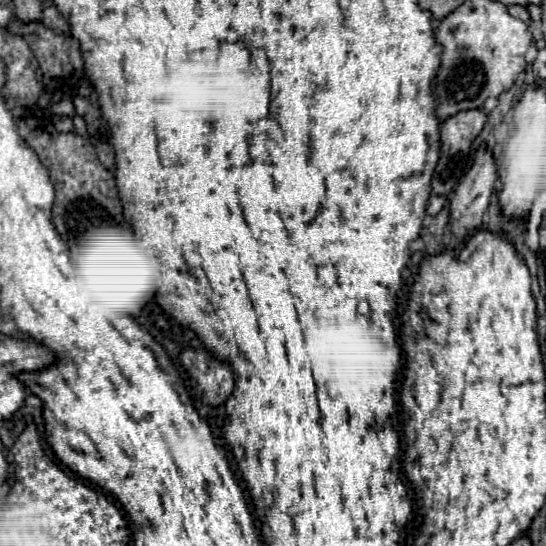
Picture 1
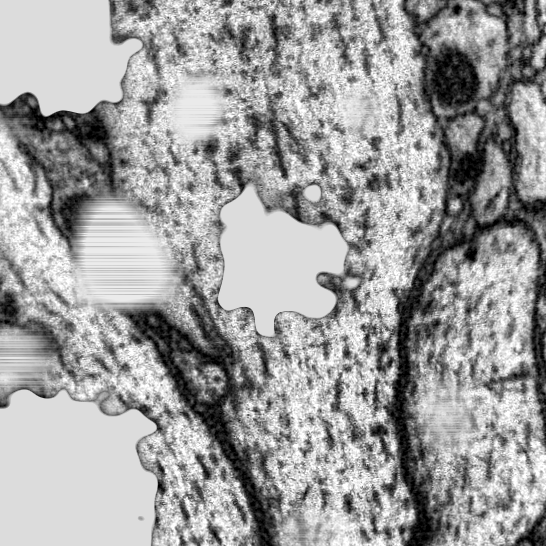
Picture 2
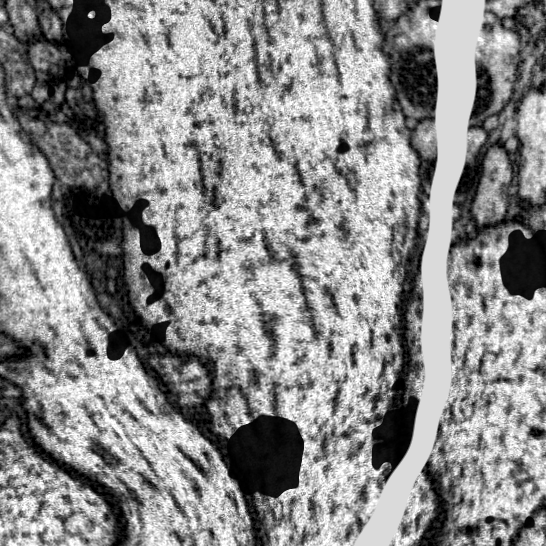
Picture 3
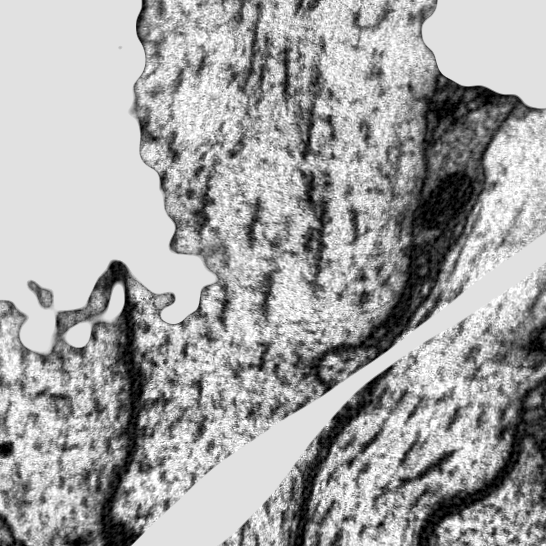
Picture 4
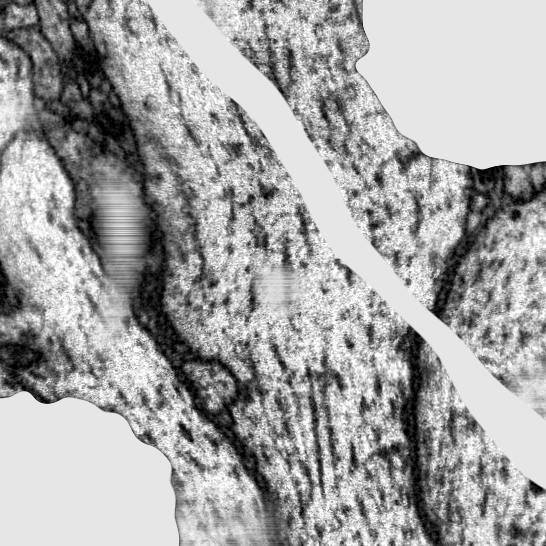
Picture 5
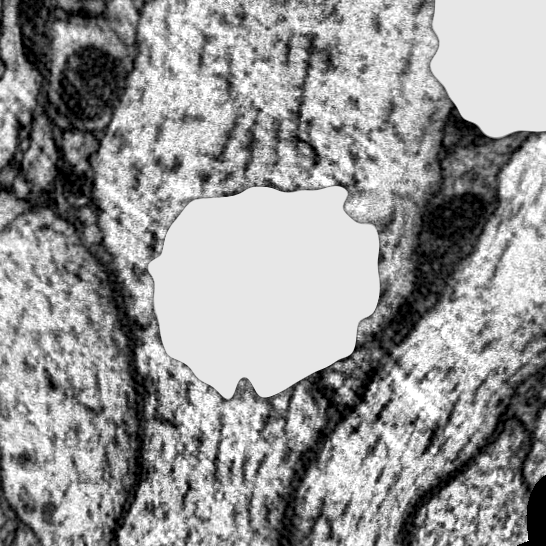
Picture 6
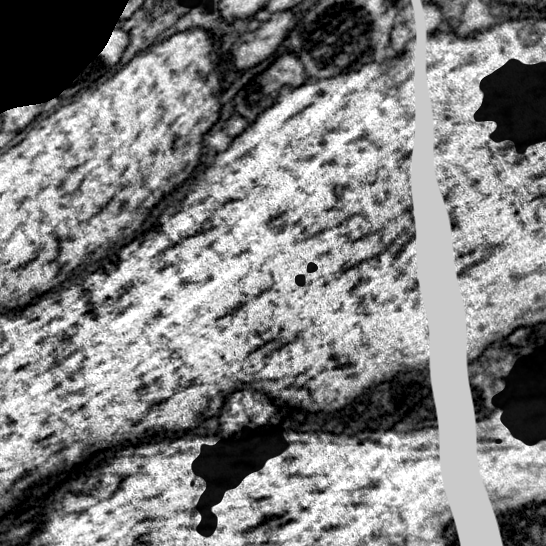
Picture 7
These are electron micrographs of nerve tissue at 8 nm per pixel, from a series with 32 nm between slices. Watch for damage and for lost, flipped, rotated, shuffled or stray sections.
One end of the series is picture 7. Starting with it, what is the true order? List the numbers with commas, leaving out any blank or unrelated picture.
7, 6, 5, 4, 3, 2, 1

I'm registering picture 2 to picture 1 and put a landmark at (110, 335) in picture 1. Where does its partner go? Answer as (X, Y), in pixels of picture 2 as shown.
(106, 327)

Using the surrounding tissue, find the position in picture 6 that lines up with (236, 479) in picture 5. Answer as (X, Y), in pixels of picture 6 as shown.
(323, 477)

